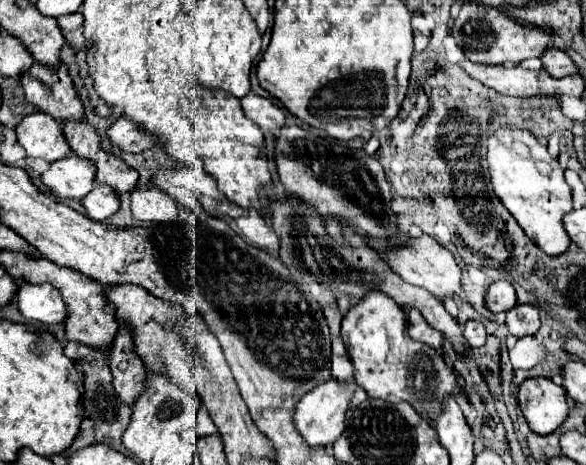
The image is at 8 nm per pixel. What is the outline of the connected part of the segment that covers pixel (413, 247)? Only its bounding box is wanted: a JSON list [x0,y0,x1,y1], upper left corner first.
[387,235,461,299]

